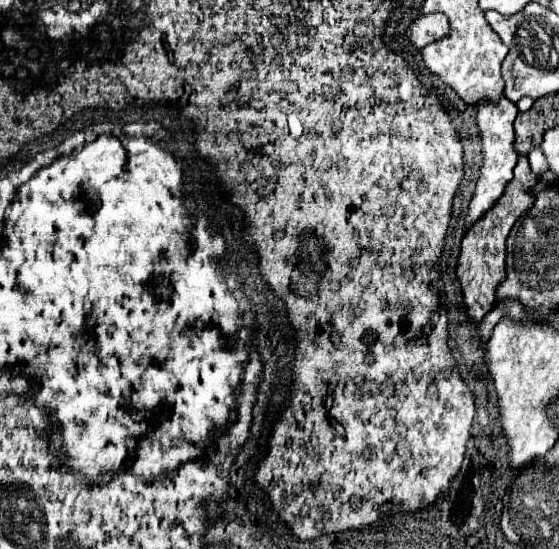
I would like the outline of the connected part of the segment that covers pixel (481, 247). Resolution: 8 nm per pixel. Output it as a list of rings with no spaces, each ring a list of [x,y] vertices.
[[[520,155],[518,165],[514,169],[514,179],[508,183],[504,195],[498,199],[498,203],[494,203],[494,207],[490,207],[490,211],[486,211],[486,215],[482,215],[482,219],[478,219],[466,231],[466,235],[462,239],[462,249],[460,249],[460,257],[458,257],[456,275],[458,275],[458,281],[462,283],[462,289],[464,289],[466,313],[476,323],[482,321],[482,317],[488,311],[492,311],[494,305],[496,305],[496,287],[506,277],[506,265],[504,265],[506,239],[508,239],[510,229],[516,223],[516,219],[532,207],[532,203],[534,203],[532,191],[534,191],[536,183],[538,183],[538,175],[532,173],[528,157]]]

